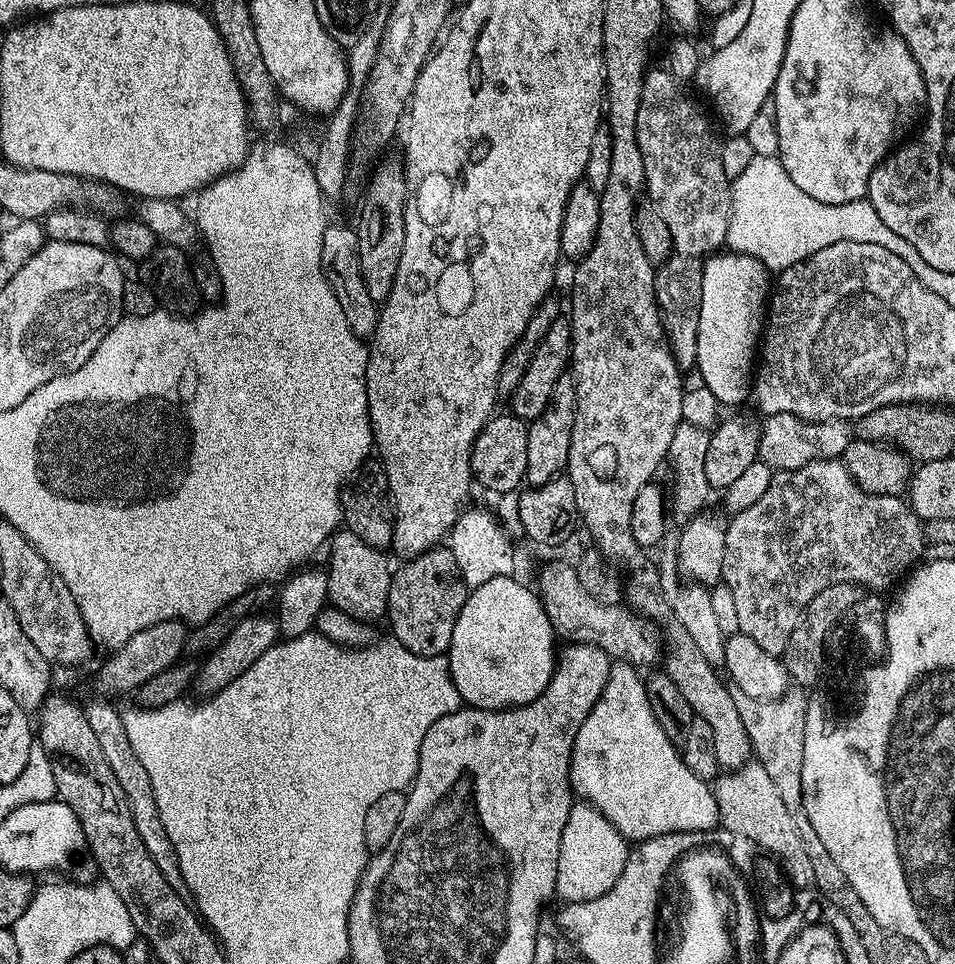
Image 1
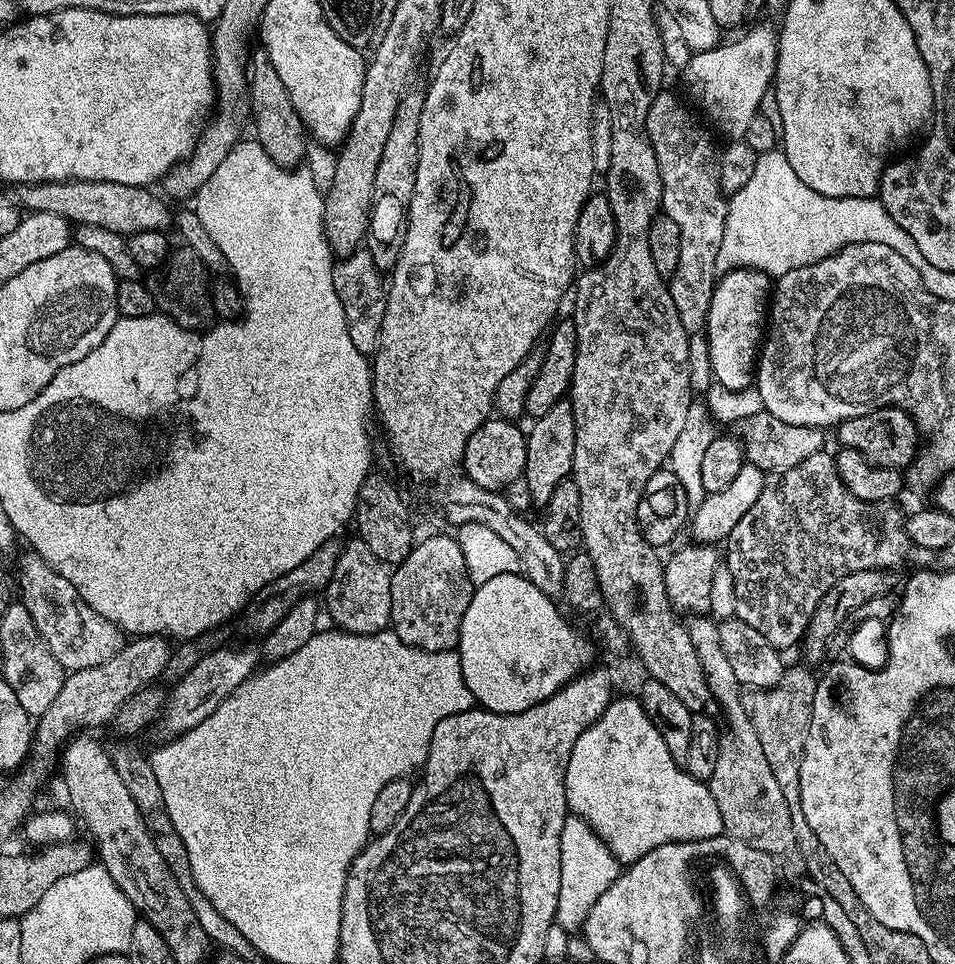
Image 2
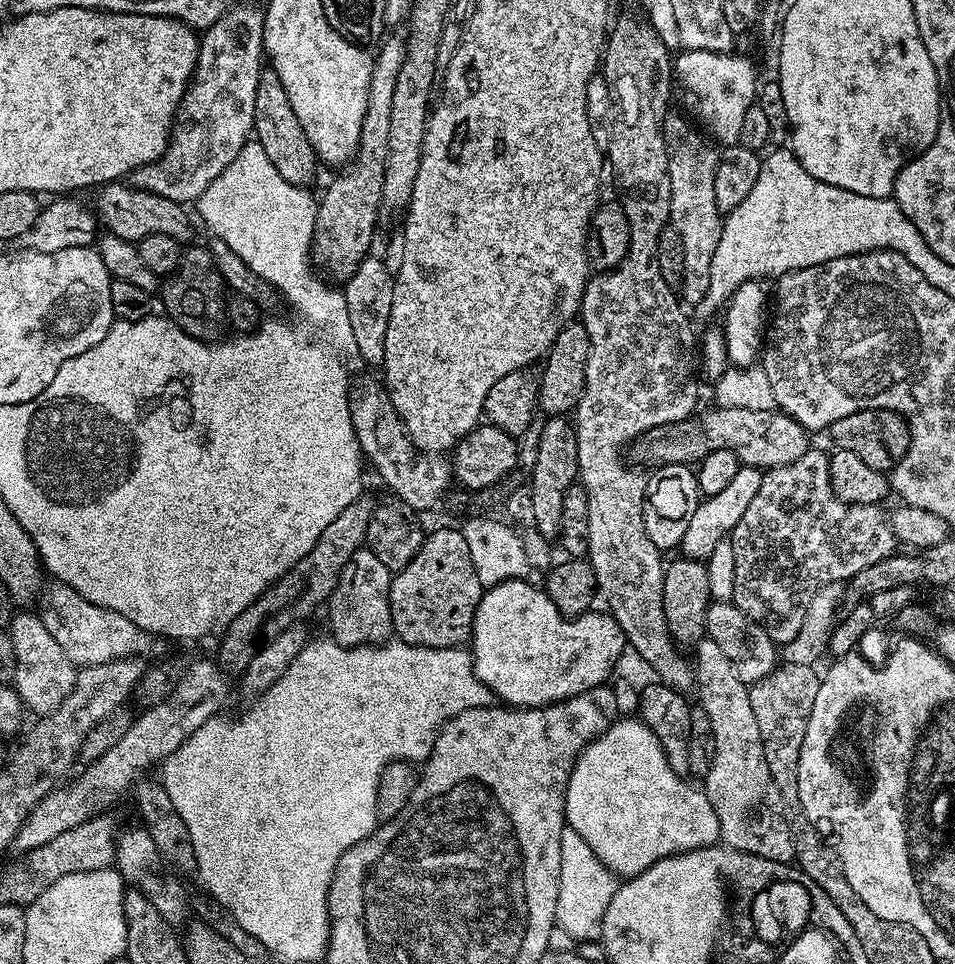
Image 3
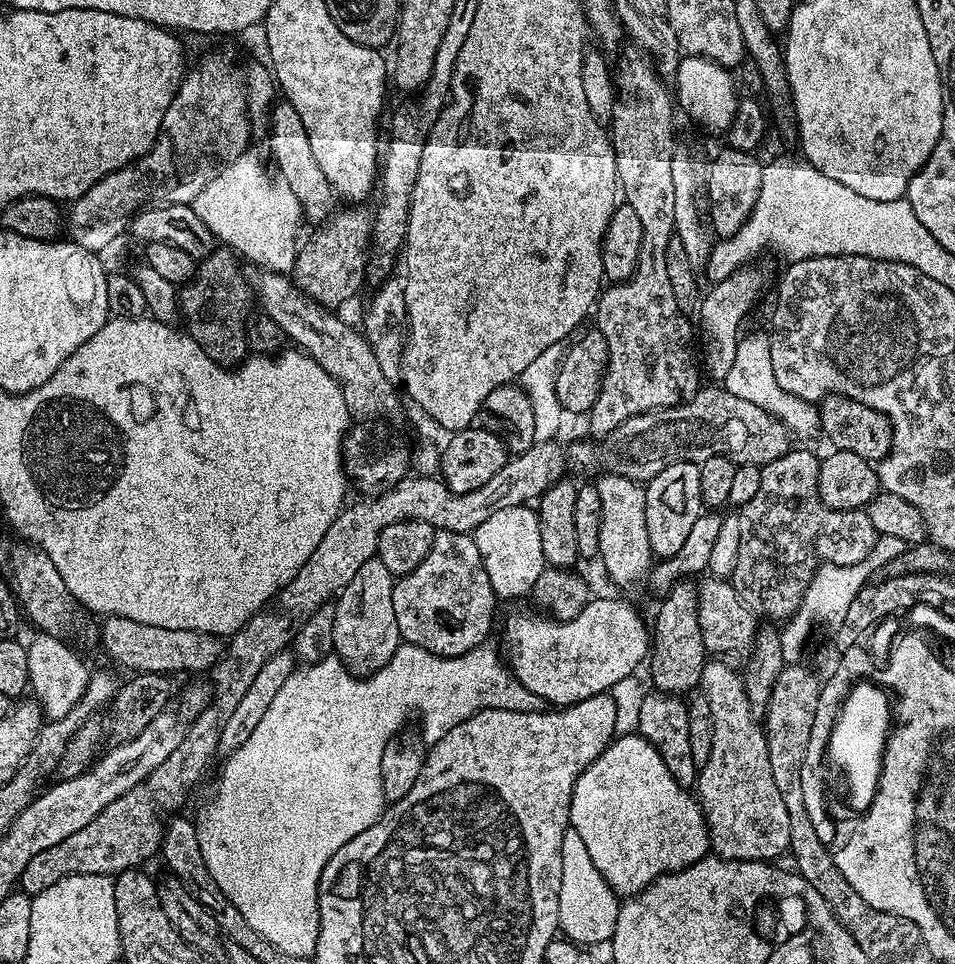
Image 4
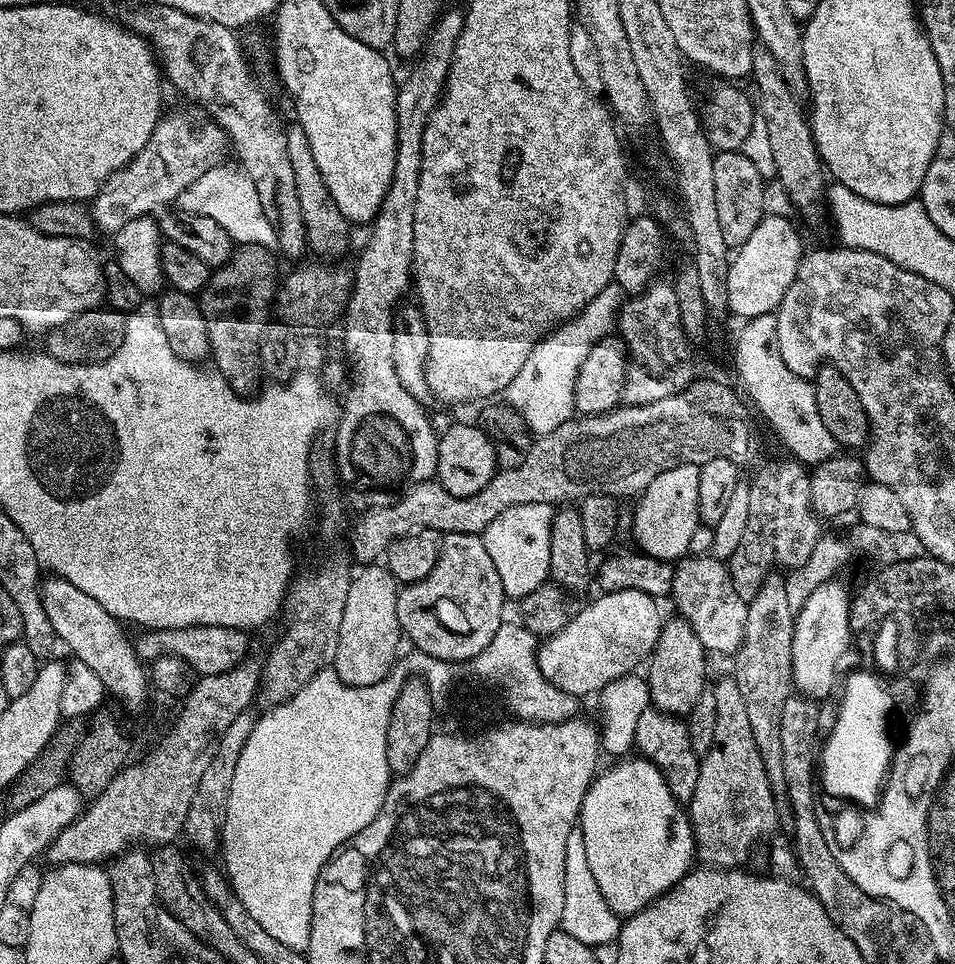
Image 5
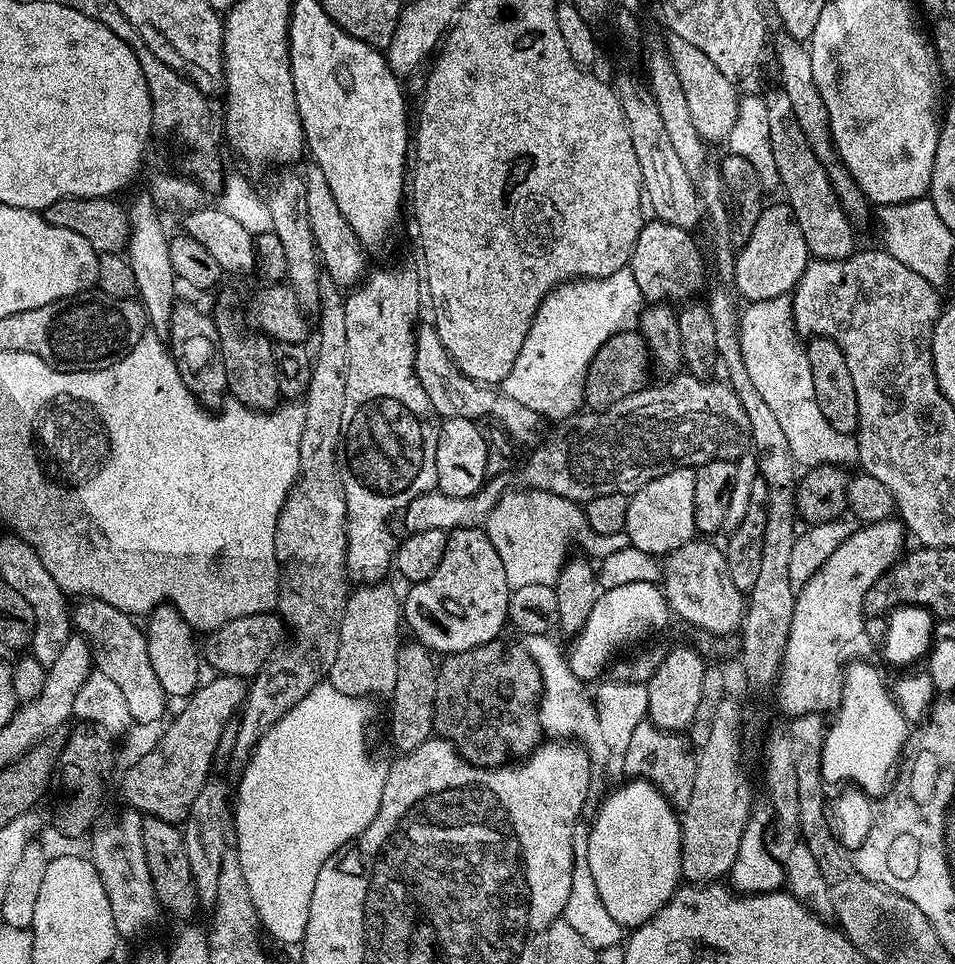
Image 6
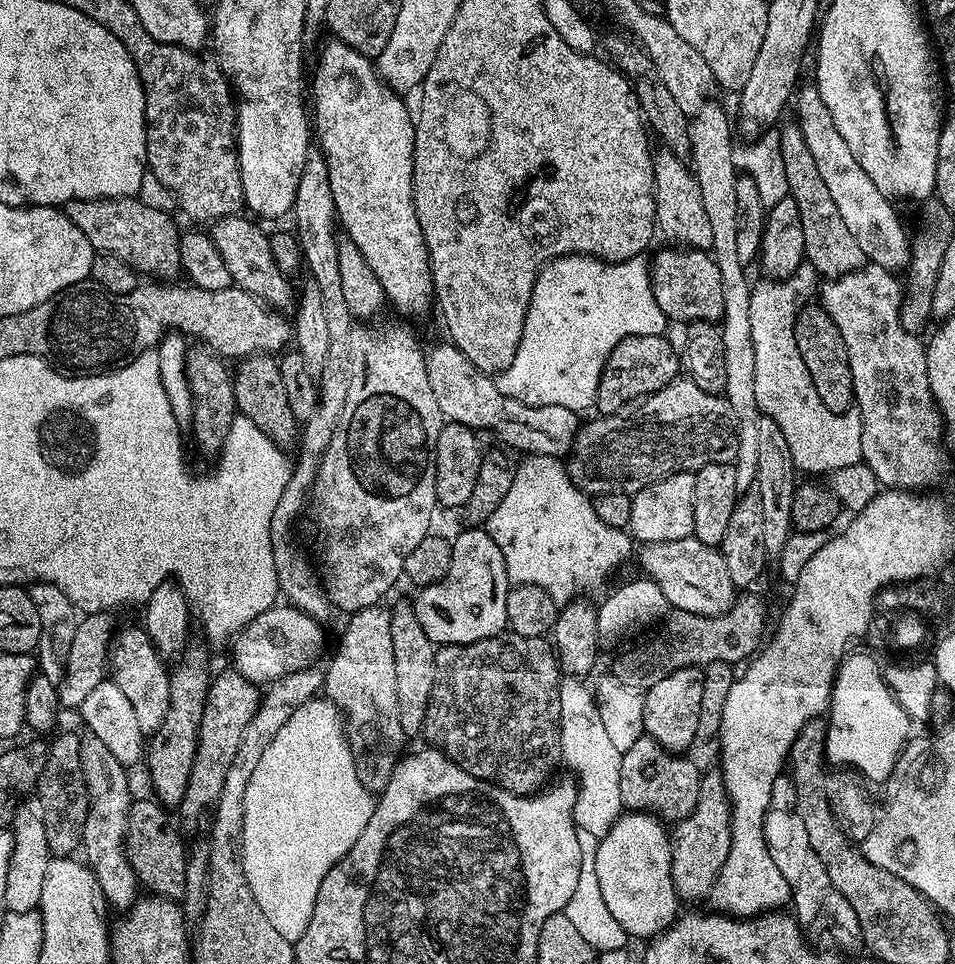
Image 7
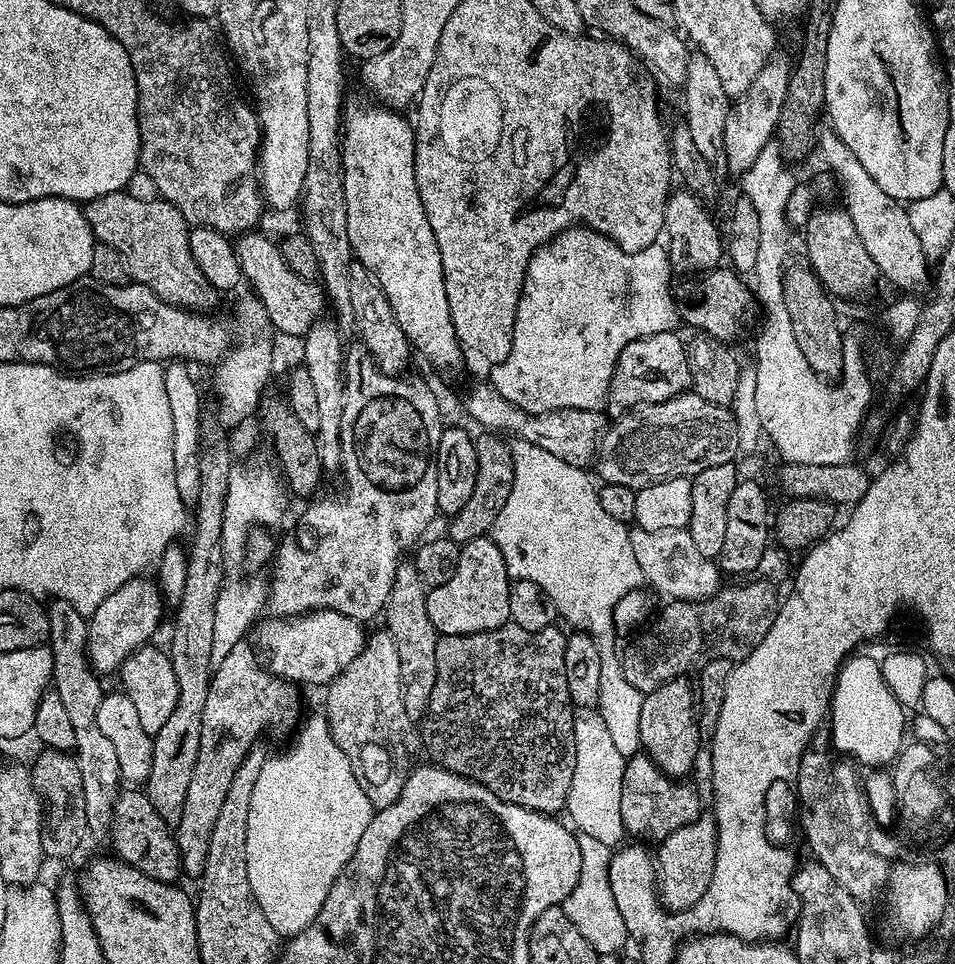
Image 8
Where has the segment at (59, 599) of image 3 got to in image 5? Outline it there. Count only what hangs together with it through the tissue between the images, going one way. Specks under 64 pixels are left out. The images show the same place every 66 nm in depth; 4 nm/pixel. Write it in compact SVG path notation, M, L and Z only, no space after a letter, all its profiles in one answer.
M190 626L189 628L154 628L144 630L139 633L140 637L135 637L136 653L141 660L153 662L164 657L177 657L185 661L193 673L200 676L210 674L222 674L231 668L237 668L244 663L248 652L248 632L242 628L227 628L226 626Z

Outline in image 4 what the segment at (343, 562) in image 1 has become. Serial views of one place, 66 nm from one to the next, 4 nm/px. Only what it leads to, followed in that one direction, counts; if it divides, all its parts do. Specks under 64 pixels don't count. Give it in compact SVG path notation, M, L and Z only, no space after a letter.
M370 559L358 566L358 574L346 582L334 600L334 630L332 646L348 671L371 674L388 664L402 643L398 618L394 618L394 577L378 559Z

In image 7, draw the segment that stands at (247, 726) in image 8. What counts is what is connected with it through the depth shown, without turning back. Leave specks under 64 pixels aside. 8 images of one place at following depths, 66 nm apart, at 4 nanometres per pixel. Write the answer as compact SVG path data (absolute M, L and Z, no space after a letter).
M229 670L213 679L208 686L208 701L200 723L200 737L196 743L194 766L190 770L190 782L186 786L186 794L178 805L178 813L188 824L196 824L200 815L207 813L222 794L222 782L226 782L226 770L230 770L230 762L234 762L234 754L238 754L238 742L242 742L242 734L246 726L250 726L250 718L260 705L261 689L251 684L242 673Z

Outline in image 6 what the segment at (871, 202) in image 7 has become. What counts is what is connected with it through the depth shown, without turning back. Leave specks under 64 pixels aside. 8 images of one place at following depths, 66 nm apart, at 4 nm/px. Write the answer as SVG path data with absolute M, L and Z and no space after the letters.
M785 34L778 36L776 60L780 66L779 87L786 94L786 98L790 98L790 107L794 109L794 115L798 117L798 123L802 125L802 130L806 130L806 142L810 142L810 150L814 150L818 162L827 166L828 177L836 192L836 197L840 200L840 205L843 206L849 217L857 218L856 216L863 214L866 201L855 178L848 173L848 169L843 164L837 162L836 146L832 142L832 131L828 128L826 102L822 102L822 94L818 94L818 82L814 82L811 51L794 37Z

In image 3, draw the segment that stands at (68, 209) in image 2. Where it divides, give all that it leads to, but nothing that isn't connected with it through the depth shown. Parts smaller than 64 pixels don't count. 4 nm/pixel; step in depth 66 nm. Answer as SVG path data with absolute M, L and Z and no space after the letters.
M124 182L103 185L96 194L94 215L103 227L104 224L108 227L105 229L113 236L133 242L146 238L150 234L166 234L181 242L188 242L187 240L192 236L188 216L184 213L187 211L178 202L170 202L170 198L150 194L146 190L129 186Z

